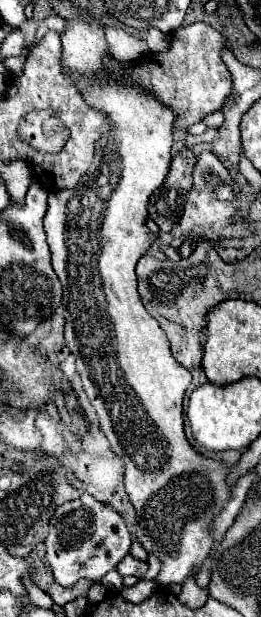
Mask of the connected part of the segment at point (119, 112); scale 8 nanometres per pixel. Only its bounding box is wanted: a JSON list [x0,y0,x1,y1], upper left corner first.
[45,20,229,562]

